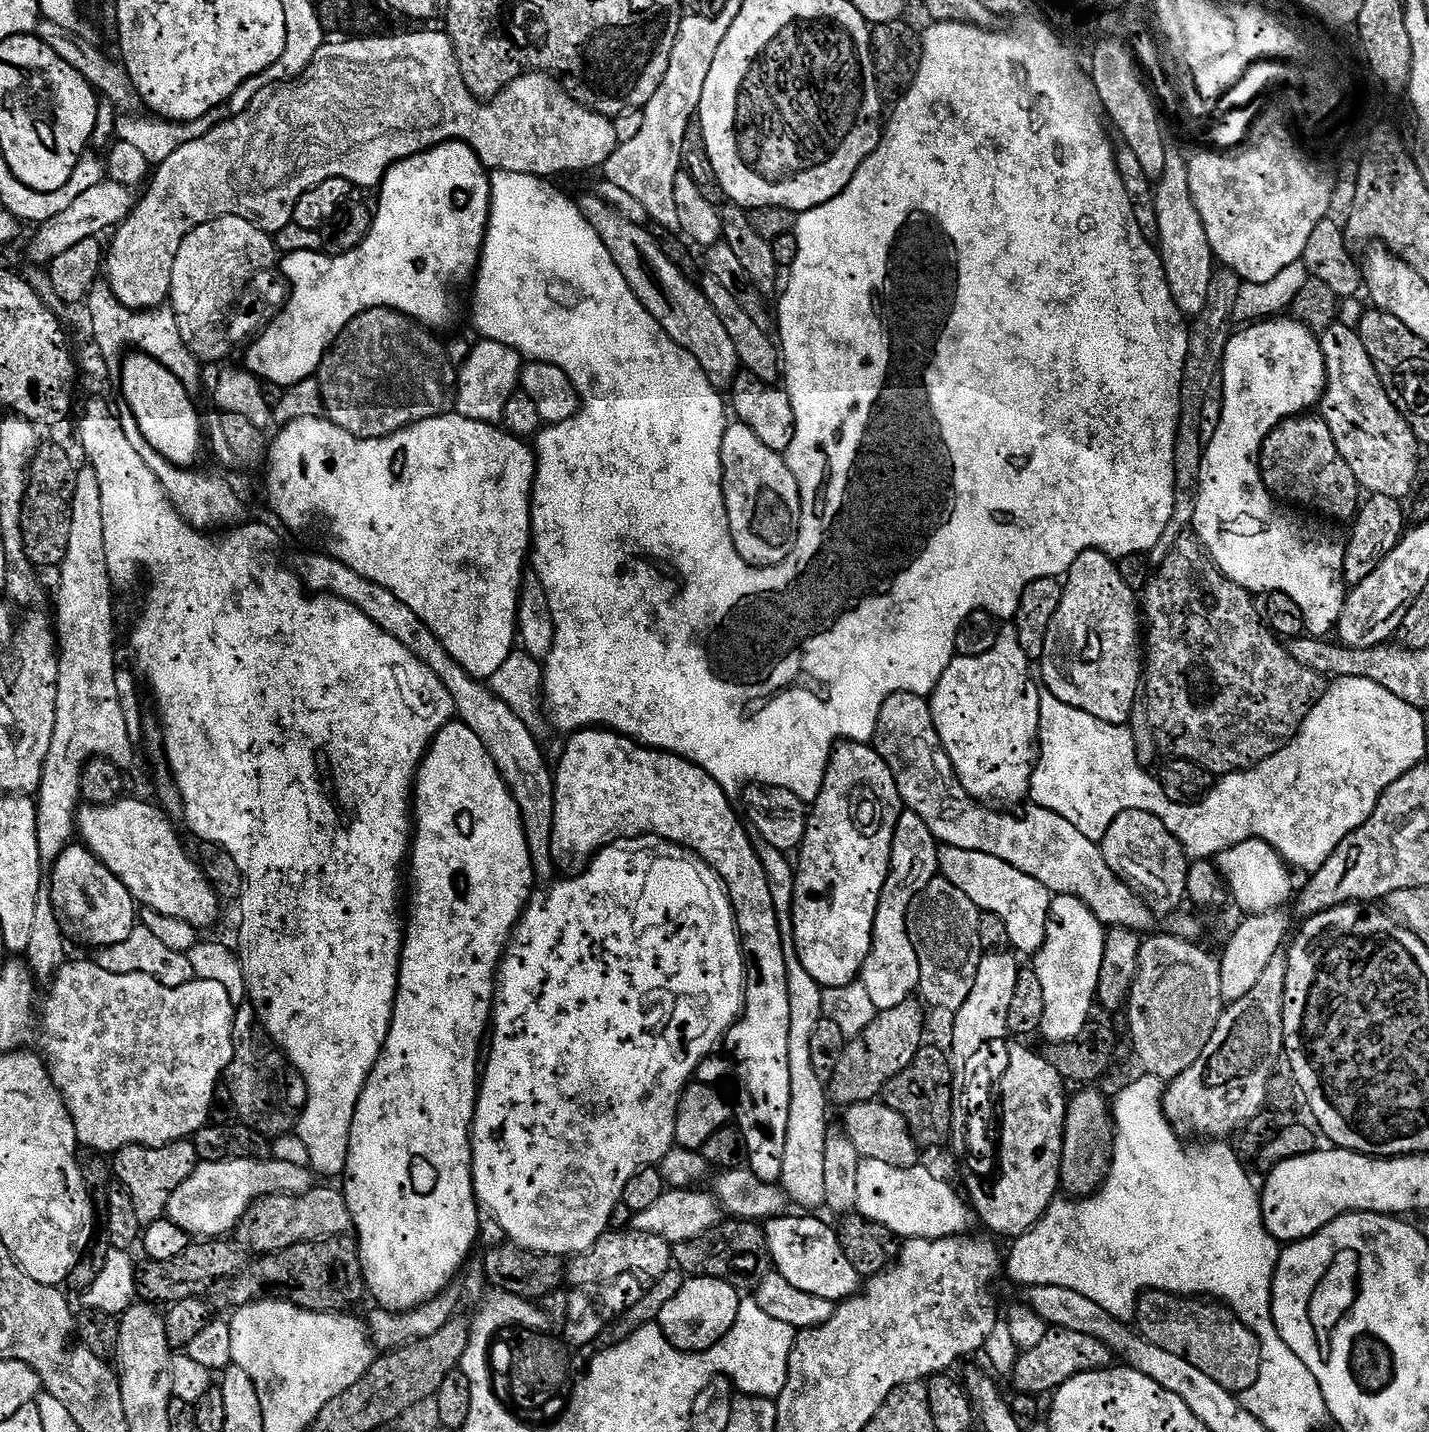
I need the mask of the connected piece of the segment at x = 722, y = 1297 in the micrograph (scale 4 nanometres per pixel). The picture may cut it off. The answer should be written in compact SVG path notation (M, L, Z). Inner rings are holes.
M694 1276L662 1306L659 1325L676 1352L710 1352L731 1332L740 1316L741 1293L718 1278Z

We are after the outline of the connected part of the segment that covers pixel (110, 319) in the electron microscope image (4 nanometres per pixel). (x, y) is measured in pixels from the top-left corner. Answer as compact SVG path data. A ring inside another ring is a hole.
M98 282L86 299L87 306L92 322L92 334L99 350L97 353L105 360L107 373L111 374L114 380L121 379L123 359L132 345L167 368L177 367L174 354L178 350L178 333L176 315L171 303L165 302L156 309L134 311L118 302L117 296L106 282ZM116 344L120 344L120 348L116 348ZM112 348L116 348L116 352L112 352Z

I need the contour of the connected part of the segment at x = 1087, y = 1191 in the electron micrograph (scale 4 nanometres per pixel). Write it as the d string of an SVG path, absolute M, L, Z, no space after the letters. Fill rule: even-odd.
M1098 1088L1079 1089L1076 1096L1072 1096L1068 1101L1067 1118L1064 1119L1064 1138L1063 1138L1063 1162L1060 1164L1060 1185L1061 1189L1069 1197L1083 1198L1092 1196L1099 1191L1099 1188L1109 1175L1111 1170L1115 1127L1113 1123L1112 1110L1109 1101L1105 1100Z

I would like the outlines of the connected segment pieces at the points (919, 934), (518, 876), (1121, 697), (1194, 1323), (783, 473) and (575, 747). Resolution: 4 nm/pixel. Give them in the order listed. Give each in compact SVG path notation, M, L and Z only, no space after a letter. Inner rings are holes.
M944 900L934 905L929 920L924 917L928 912L924 904L917 908L915 905L915 914L908 917L908 931L916 941L920 967L919 995L929 1009L941 1008L948 1014L954 1014L966 998L970 998L970 990L974 990L974 982L978 978L978 966L986 955L986 948L980 945L980 932L972 921L973 913L964 912L965 905L956 900ZM916 912L920 917L916 917Z
M450 722L445 728L439 732L432 740L432 747L428 749L423 760L418 765L416 779L414 781L414 835L410 841L410 868L412 864L412 913L406 916L406 931L402 936L402 947L400 949L400 981L396 987L396 1001L394 1002L394 1010L392 1011L392 1025L388 1031L388 1037L384 1043L384 1049L380 1052L378 1062L373 1066L372 1073L368 1076L368 1085L364 1087L364 1092L360 1096L360 1101L356 1107L356 1117L352 1123L352 1146L348 1149L348 1166L346 1176L349 1176L348 1185L342 1188L342 1191L348 1202L348 1209L352 1211L352 1221L355 1231L360 1231L360 1240L358 1239L358 1251L366 1265L368 1286L370 1289L371 1299L376 1299L375 1302L379 1307L385 1308L387 1312L399 1314L401 1312L410 1312L413 1308L428 1304L432 1301L439 1292L443 1292L453 1280L457 1279L460 1267L468 1260L468 1255L472 1252L472 1247L476 1244L476 1235L480 1232L480 1212L478 1201L476 1198L476 1185L474 1183L474 1125L476 1122L476 1109L480 1099L480 1082L482 1079L482 1055L490 1053L495 1049L496 1032L492 1027L492 1009L496 1007L496 993L500 990L500 982L492 980L450 980L450 978L460 978L460 944L462 938L488 938L488 924L516 924L522 915L522 906L527 905L528 901L534 895L532 884L537 883L536 872L532 869L532 855L530 854L530 846L528 845L527 830L524 828L524 815L520 812L520 806L515 797L512 796L512 790L508 783L504 780L504 776L500 773L500 767L496 765L496 759L488 753L488 747L482 742L482 738L478 738L478 734L474 730L470 730L470 726L466 726L463 722Z
M1091 548L1078 554L1074 566L1070 566L1066 573L1064 597L1058 606L1058 614L1054 614L1050 622L1046 638L1042 684L1054 693L1058 702L1066 702L1066 706L1086 710L1086 714L1094 714L1094 718L1102 722L1124 726L1129 723L1128 719L1136 708L1136 695L1139 692L1141 695L1142 692L1142 681L1146 675L1146 656L1142 651L1138 596L1137 593L1136 596L1132 593L1131 586L1124 581L1124 576L1116 564L1119 563L1113 557L1097 548Z
M1149 1290L1136 1301L1136 1312L1144 1312L1148 1316L1148 1324L1139 1324L1139 1335L1145 1340L1164 1348L1170 1354L1181 1356L1190 1366L1198 1366L1202 1374L1218 1382L1226 1391L1239 1394L1247 1392L1259 1382L1258 1372L1262 1366L1262 1354L1256 1352L1256 1340L1224 1312L1224 1308L1212 1308L1212 1304L1184 1304L1184 1300L1172 1300L1172 1292L1160 1292Z
M739 422L729 423L722 438L722 466L724 467L724 497L728 507L728 525L734 538L734 546L742 559L762 570L784 564L794 550L800 533L800 513L804 504L800 500L798 482L788 468L788 461L781 453L770 450L750 426Z
M597 726L594 728L585 728L583 730L577 730L571 735L567 737L568 739L568 745L564 748L564 753L560 756L560 765L555 765L554 768L554 779L556 781L556 793L554 794L554 826L552 827L552 863L555 865L557 869L560 868L562 871L561 873L564 874L579 874L585 869L587 869L588 865L592 863L595 855L597 852L601 852L607 844L615 844L618 840L627 840L634 836L645 836L649 834L653 834L655 836L660 836L663 840L669 840L674 844L681 844L684 848L691 849L692 852L695 852L696 855L701 856L704 852L757 852L758 848L757 845L754 843L754 841L751 840L750 837L748 837L749 829L746 827L745 821L742 819L740 821L740 816L738 813L735 812L734 809L732 809L732 804L730 801L729 793L725 792L724 788L721 784L718 783L716 779L714 779L710 774L706 774L706 770L702 770L700 767L698 767L696 764L690 763L688 760L684 759L683 756L675 756L672 752L661 752L659 748L646 748L642 744L637 744L635 740L626 737L621 736L620 733L614 732L611 730L605 730L603 727Z

